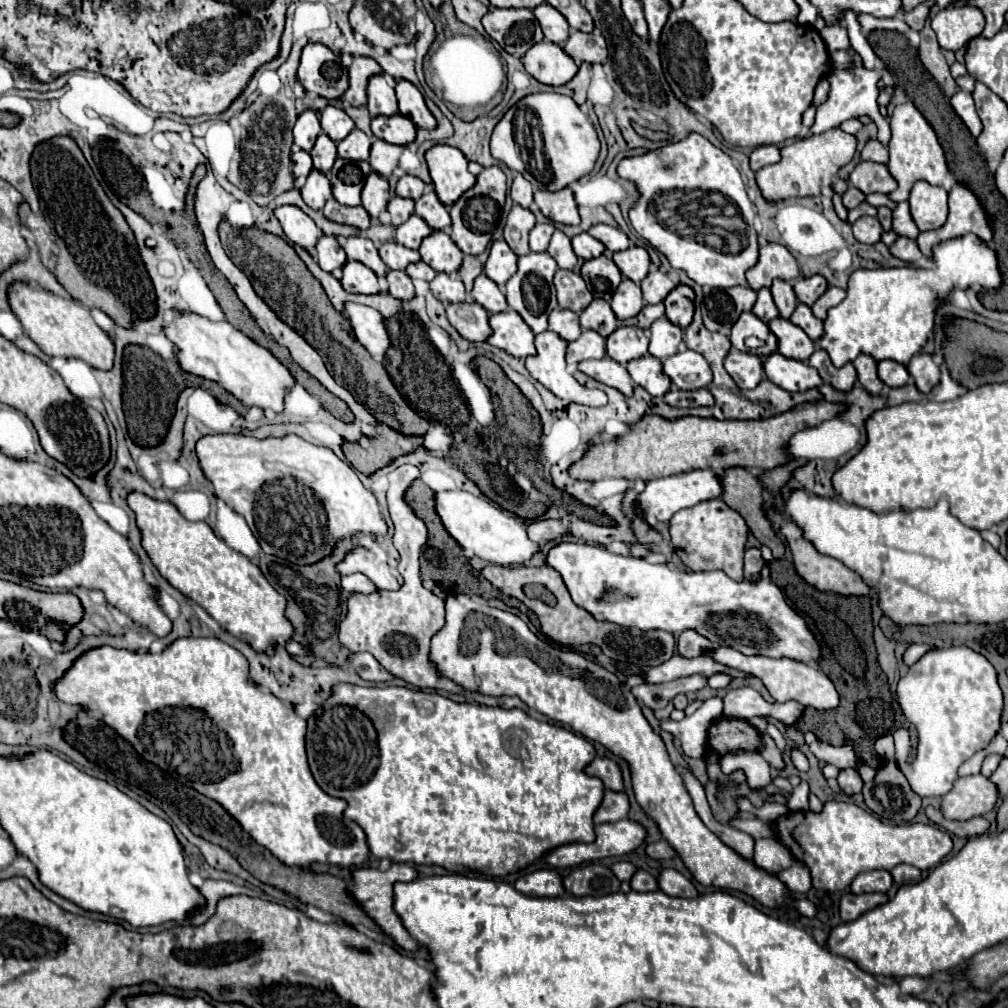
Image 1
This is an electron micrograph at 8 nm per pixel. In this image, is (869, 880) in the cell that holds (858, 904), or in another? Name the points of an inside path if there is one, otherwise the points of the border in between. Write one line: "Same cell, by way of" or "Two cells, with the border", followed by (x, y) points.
Two cells, with the border (848, 891), (852, 892), (854, 895), (863, 895), (870, 893), (890, 894)

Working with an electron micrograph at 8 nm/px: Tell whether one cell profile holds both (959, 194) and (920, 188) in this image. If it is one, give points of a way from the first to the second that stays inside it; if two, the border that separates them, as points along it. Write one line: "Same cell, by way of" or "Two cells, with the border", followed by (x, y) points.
Two cells, with the border (921, 232), (933, 231), (939, 229), (940, 227), (942, 227), (942, 225), (944, 225), (949, 215), (948, 193)

